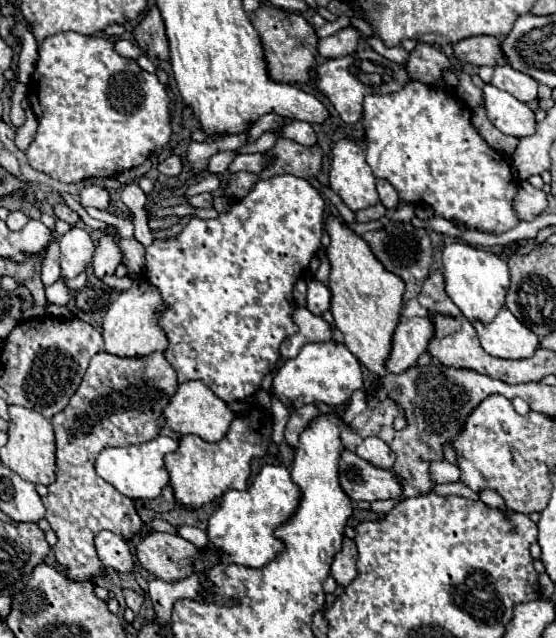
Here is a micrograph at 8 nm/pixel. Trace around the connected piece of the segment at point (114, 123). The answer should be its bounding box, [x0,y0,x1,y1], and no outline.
[25,33,171,183]

